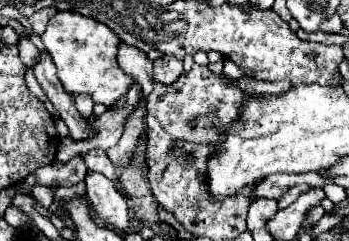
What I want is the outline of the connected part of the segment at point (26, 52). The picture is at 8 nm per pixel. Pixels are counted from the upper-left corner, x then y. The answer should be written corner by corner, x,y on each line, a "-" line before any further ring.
20,36
20,42
18,42
18,50
20,50
20,58
26,66
34,66
34,60
36,60
36,54
38,54
38,48
32,44
32,40
28,36

